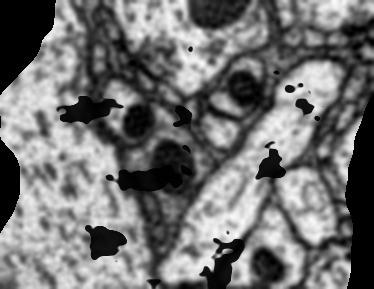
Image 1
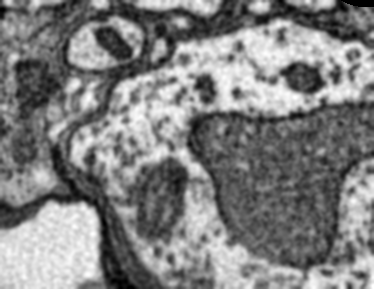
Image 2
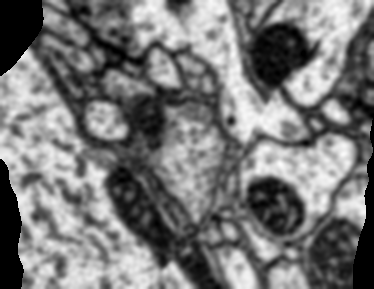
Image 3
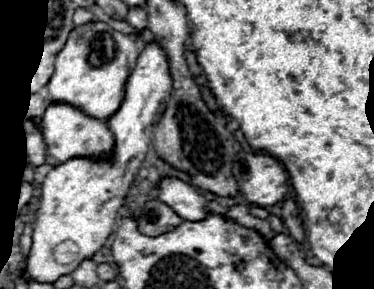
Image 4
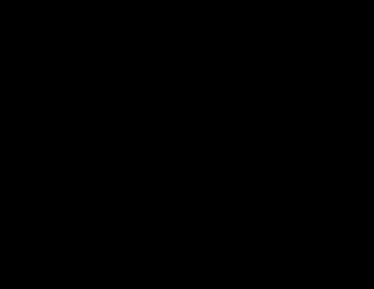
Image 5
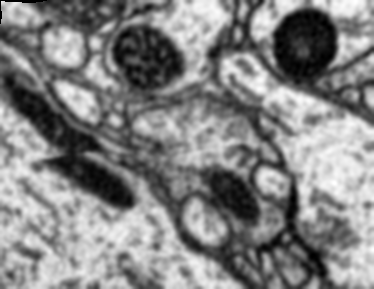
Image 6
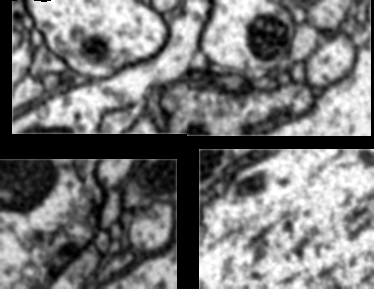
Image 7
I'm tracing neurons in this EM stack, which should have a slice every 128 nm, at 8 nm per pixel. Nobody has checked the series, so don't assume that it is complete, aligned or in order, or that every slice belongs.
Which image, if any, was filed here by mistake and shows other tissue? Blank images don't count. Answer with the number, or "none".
2

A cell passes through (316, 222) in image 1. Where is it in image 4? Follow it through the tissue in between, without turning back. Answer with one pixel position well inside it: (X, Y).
(68, 134)

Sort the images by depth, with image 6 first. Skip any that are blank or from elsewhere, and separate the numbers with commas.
6, 3, 7, 4, 1

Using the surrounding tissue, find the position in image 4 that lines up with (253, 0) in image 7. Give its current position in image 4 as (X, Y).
(66, 71)

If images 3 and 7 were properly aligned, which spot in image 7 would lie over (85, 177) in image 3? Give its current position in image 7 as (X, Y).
(233, 232)

